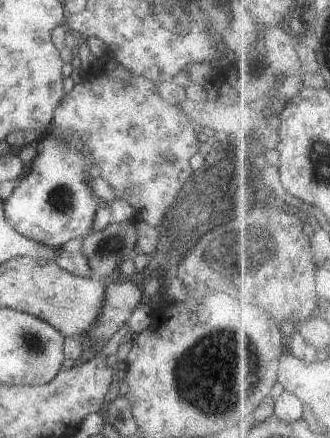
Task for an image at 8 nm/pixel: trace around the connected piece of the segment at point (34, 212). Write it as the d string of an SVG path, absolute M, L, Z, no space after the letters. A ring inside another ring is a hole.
M48 130L33 144L37 150L36 158L30 163L30 173L18 182L18 186L4 201L5 217L8 222L23 237L48 245L53 248L62 248L68 240L86 238L92 229L96 210L101 207L101 199L96 196L94 186L91 186L91 176L88 173L91 158L80 148L80 135L57 135Z

